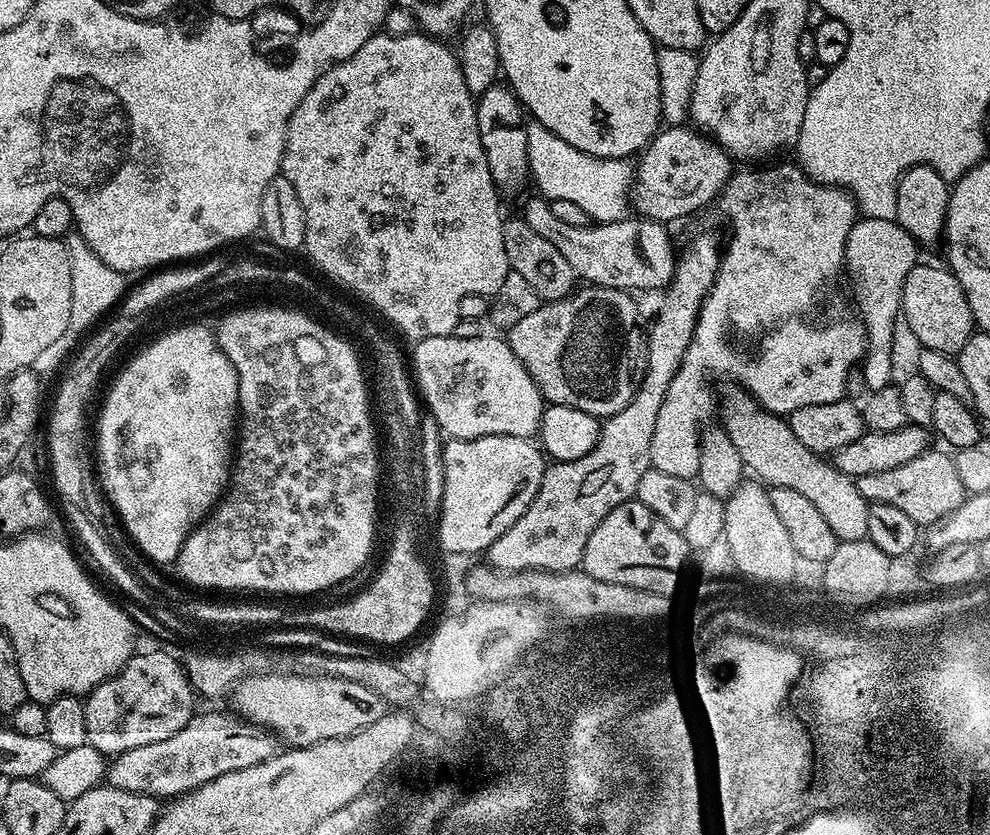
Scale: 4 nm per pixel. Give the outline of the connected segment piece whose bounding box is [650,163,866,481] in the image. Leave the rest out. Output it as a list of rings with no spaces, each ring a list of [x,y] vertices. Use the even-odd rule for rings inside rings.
[[[772,164],[769,168],[756,166],[753,172],[737,171],[729,176],[718,197],[718,205],[732,227],[732,237],[728,244],[726,240],[723,245],[718,274],[700,307],[696,329],[690,346],[684,351],[682,366],[674,374],[670,390],[666,390],[666,398],[662,398],[662,406],[658,406],[658,422],[654,422],[654,438],[650,438],[651,467],[665,474],[690,481],[698,477],[702,429],[714,416],[712,388],[704,372],[748,376],[747,391],[756,397],[760,407],[775,416],[787,417],[788,413],[802,406],[818,406],[845,399],[848,375],[856,363],[857,367],[865,359],[863,323],[856,318],[851,320],[848,316],[827,316],[824,313],[828,295],[836,279],[842,276],[846,238],[858,219],[856,202],[852,193],[835,184],[811,180],[803,168],[792,164]],[[732,324],[749,324],[752,328],[759,324],[772,324],[772,329],[761,338],[756,353],[747,356],[732,345]]]

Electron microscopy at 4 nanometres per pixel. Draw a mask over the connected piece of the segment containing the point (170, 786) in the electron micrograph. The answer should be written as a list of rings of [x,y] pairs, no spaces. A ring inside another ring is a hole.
[[[204,712],[193,715],[192,721],[178,734],[170,734],[170,738],[162,738],[162,742],[150,742],[150,746],[134,746],[134,750],[120,752],[107,765],[106,784],[109,788],[126,790],[139,796],[155,796],[157,798],[175,798],[192,792],[206,782],[214,782],[214,778],[222,778],[222,774],[230,774],[234,770],[246,770],[246,766],[254,766],[258,762],[266,762],[278,751],[278,740],[273,733],[245,722],[239,715],[227,716],[224,712]]]

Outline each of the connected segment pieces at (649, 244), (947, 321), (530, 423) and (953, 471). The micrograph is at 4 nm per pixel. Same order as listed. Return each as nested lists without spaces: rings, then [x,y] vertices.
[[[539,194],[524,204],[522,218],[546,242],[551,242],[570,262],[581,281],[602,288],[660,288],[672,280],[676,269],[677,253],[672,253],[672,240],[663,223],[643,218],[625,218],[609,224],[589,222],[586,226],[566,226],[554,214],[551,203]]]
[[[913,263],[910,274],[906,274],[904,285],[898,293],[898,308],[902,320],[904,316],[909,330],[916,335],[916,340],[920,343],[918,345],[930,351],[959,354],[974,331],[970,302],[958,278],[944,266],[935,268],[932,264]]]
[[[491,334],[478,338],[435,336],[415,341],[414,348],[415,383],[445,437],[454,440],[477,440],[483,436],[532,438],[539,433],[545,398],[518,354],[510,350],[507,339],[499,340]]]
[[[929,450],[918,454],[918,458],[906,462],[903,466],[894,466],[894,470],[857,476],[855,481],[858,490],[865,500],[873,504],[893,504],[918,526],[934,525],[954,510],[958,510],[958,506],[966,498],[962,478],[958,478],[956,461],[947,451],[944,452]]]

